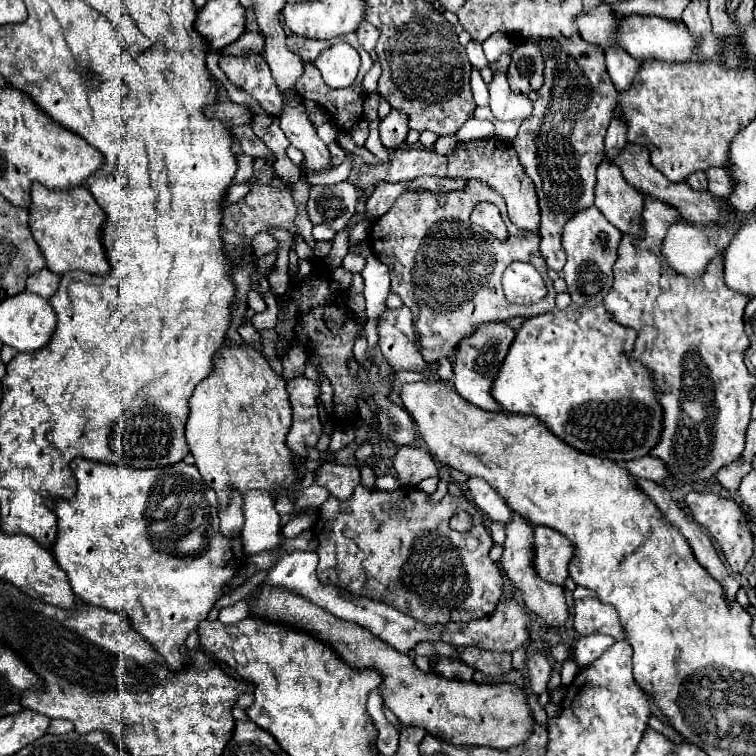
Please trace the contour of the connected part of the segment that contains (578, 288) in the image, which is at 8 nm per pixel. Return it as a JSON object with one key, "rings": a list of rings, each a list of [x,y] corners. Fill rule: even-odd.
{"rings":[[[587,208],[577,212],[563,230],[563,248],[567,252],[567,264],[563,268],[563,278],[567,290],[575,304],[599,306],[613,286],[613,264],[617,260],[617,248],[621,242],[621,232],[605,220],[597,208]]]}

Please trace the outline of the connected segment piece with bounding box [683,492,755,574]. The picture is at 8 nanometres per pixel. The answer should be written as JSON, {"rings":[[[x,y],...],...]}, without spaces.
{"rings":[[[689,492],[689,494],[685,494],[683,502],[685,502],[685,506],[689,508],[693,520],[695,520],[697,524],[701,524],[703,528],[709,530],[709,534],[711,534],[713,540],[717,542],[719,550],[723,552],[729,568],[731,568],[735,574],[739,574],[739,572],[745,568],[747,560],[751,558],[753,546],[755,546],[753,536],[751,536],[751,532],[749,532],[751,526],[749,526],[749,522],[745,520],[745,508],[741,508],[737,502],[733,502],[733,500],[729,500],[729,498],[721,498],[721,496],[717,496],[717,494],[701,494],[701,492]]]}

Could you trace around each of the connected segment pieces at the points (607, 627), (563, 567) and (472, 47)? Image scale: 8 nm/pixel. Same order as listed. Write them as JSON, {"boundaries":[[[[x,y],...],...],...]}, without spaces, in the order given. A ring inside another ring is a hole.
{"boundaries":[[[[583,598],[573,604],[573,628],[581,636],[607,634],[615,640],[625,640],[619,614],[599,598]]],[[[547,526],[535,528],[535,568],[543,580],[563,586],[573,556],[575,548],[571,548],[571,542],[563,534]]],[[[471,40],[471,42],[465,46],[465,50],[467,50],[469,62],[473,64],[473,68],[481,70],[481,68],[485,68],[485,66],[489,64],[489,62],[487,62],[487,58],[485,58],[485,54],[483,54],[483,48],[481,48],[481,44],[479,44],[479,42]]]]}

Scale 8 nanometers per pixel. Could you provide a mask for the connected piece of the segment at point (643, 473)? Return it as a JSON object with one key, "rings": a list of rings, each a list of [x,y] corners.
{"rings":[[[643,456],[639,460],[631,460],[625,466],[631,472],[631,476],[637,478],[637,480],[643,478],[643,480],[661,482],[663,478],[667,478],[667,468],[665,468],[663,460],[653,458],[653,456]]]}

